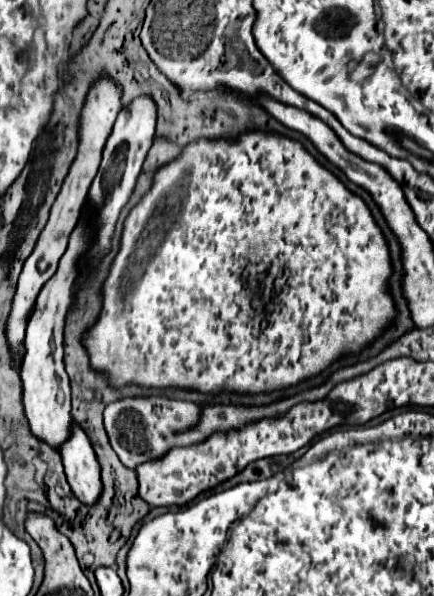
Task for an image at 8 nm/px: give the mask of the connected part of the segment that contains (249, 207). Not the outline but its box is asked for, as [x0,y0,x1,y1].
[82,131,398,395]

